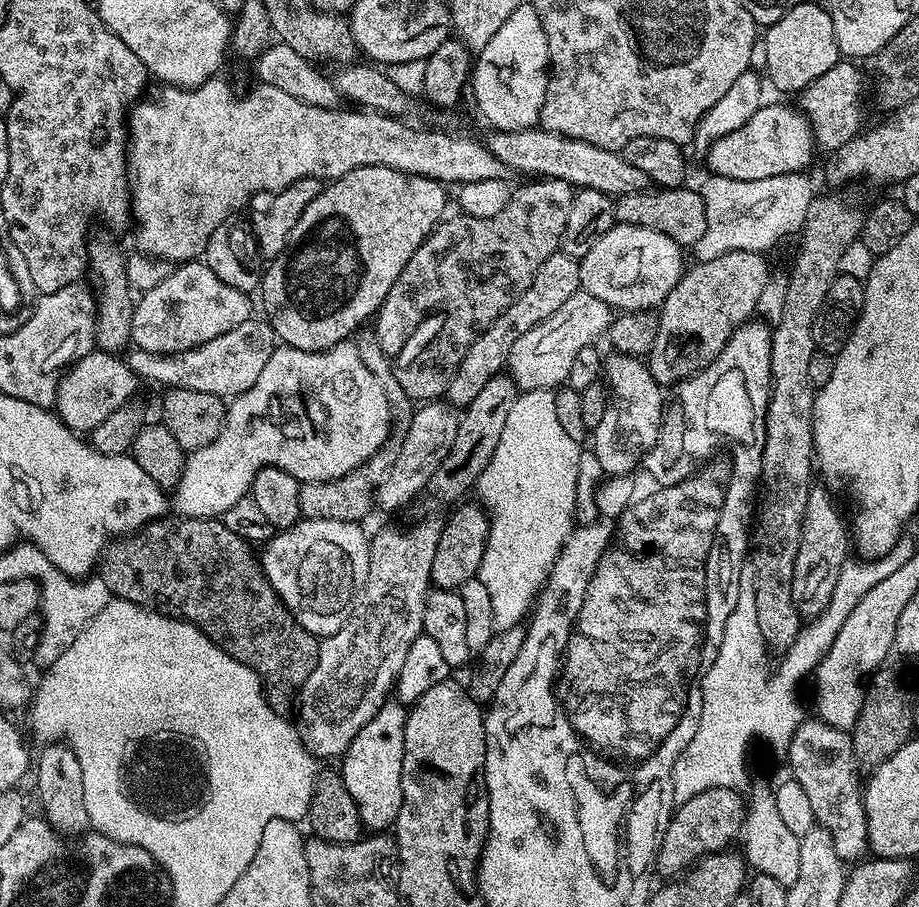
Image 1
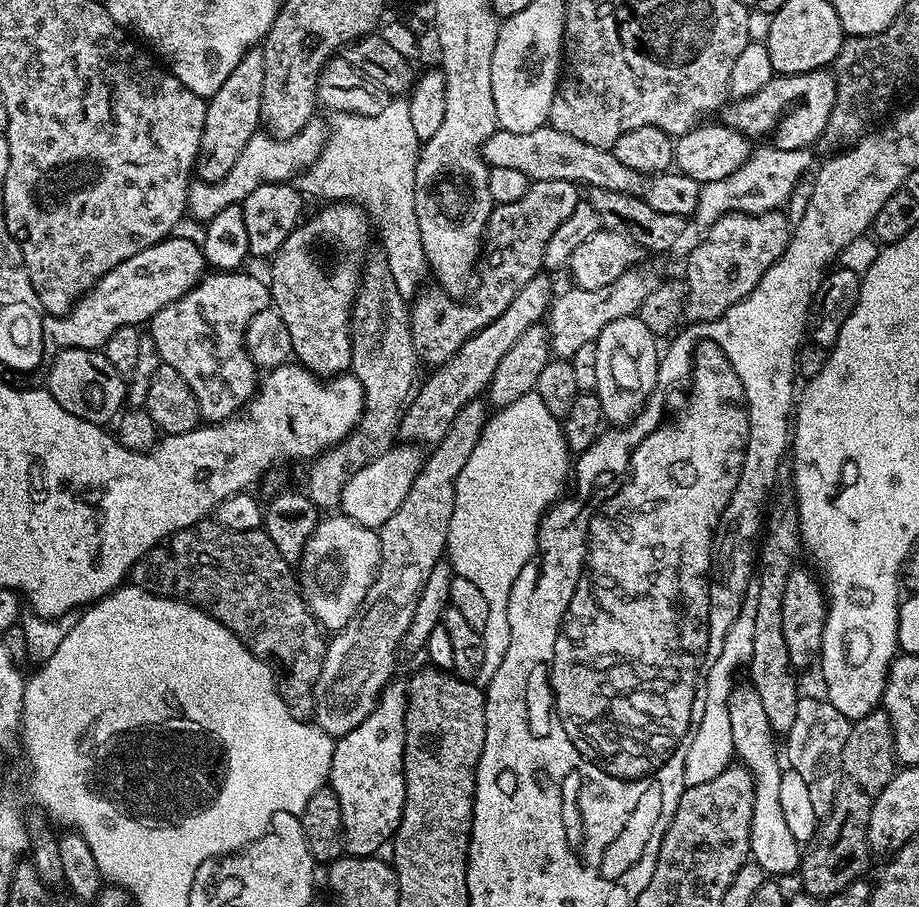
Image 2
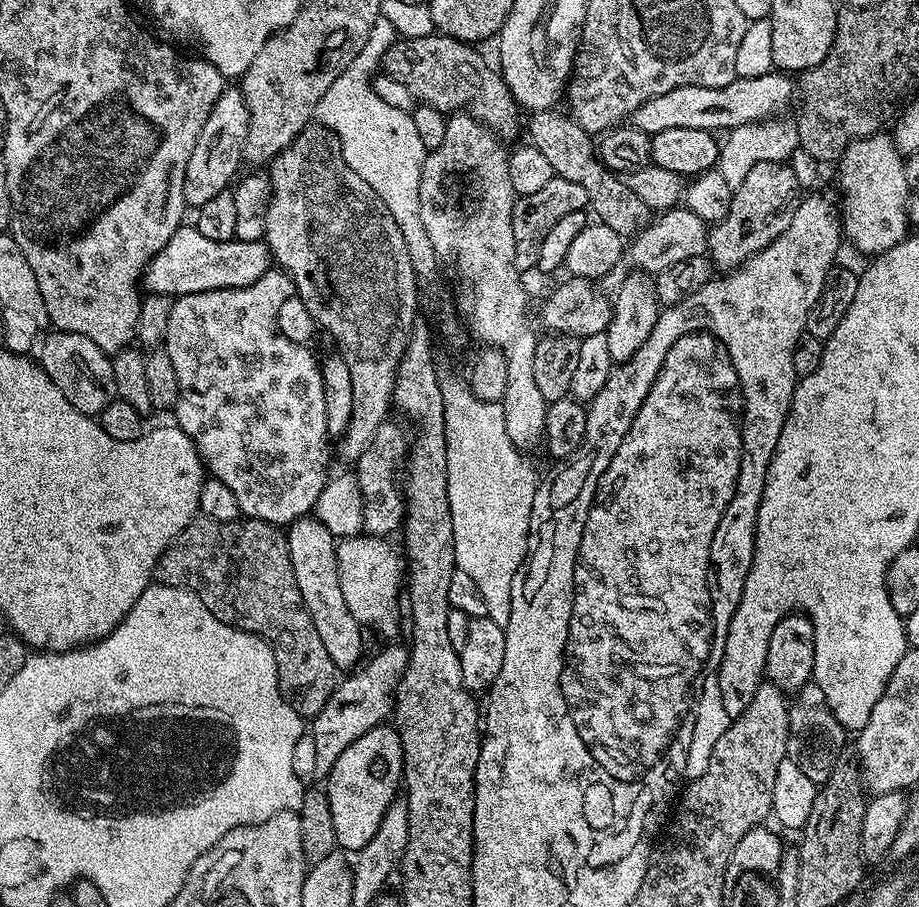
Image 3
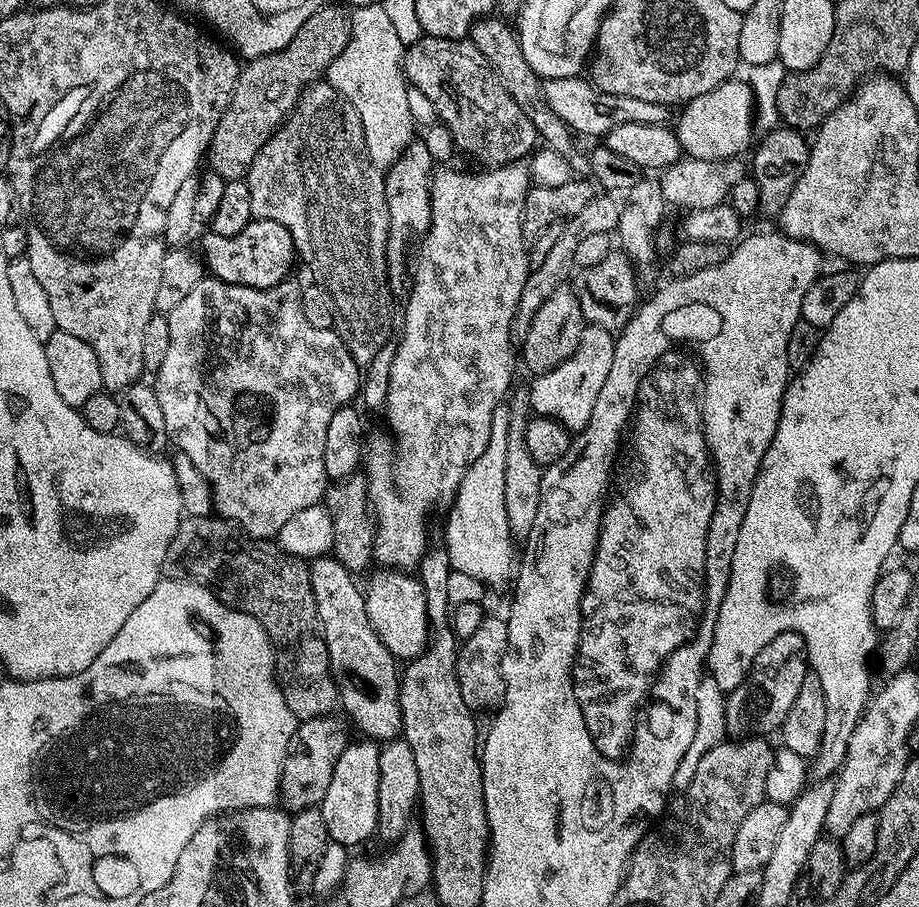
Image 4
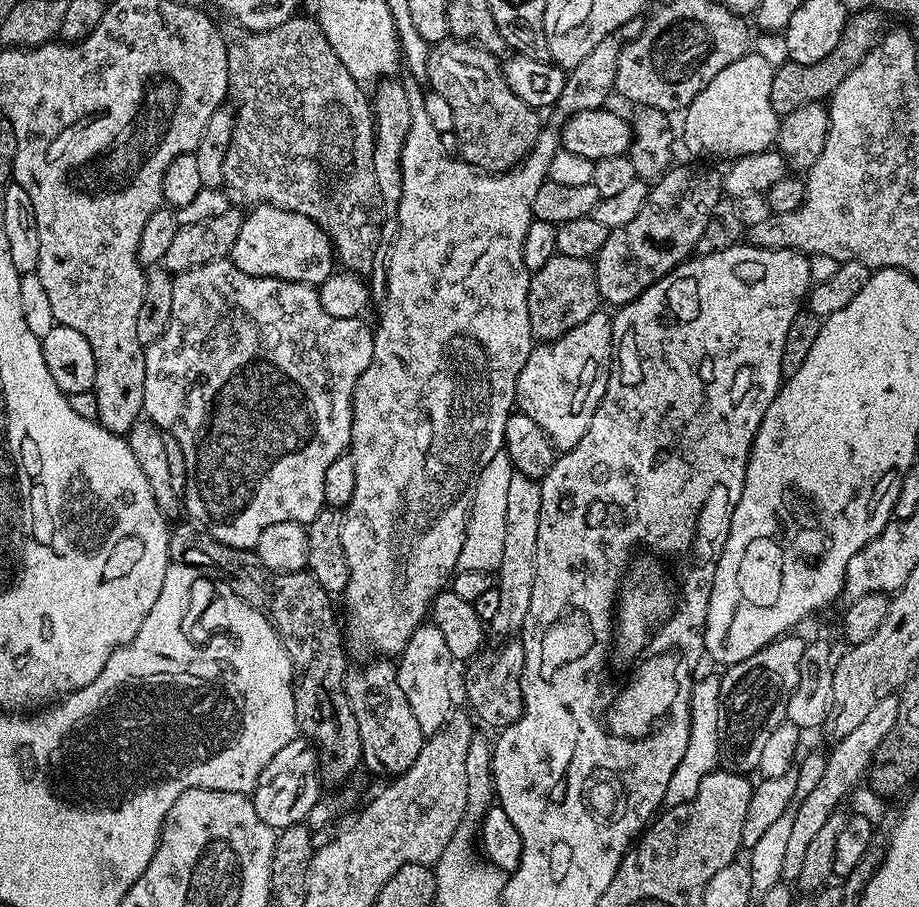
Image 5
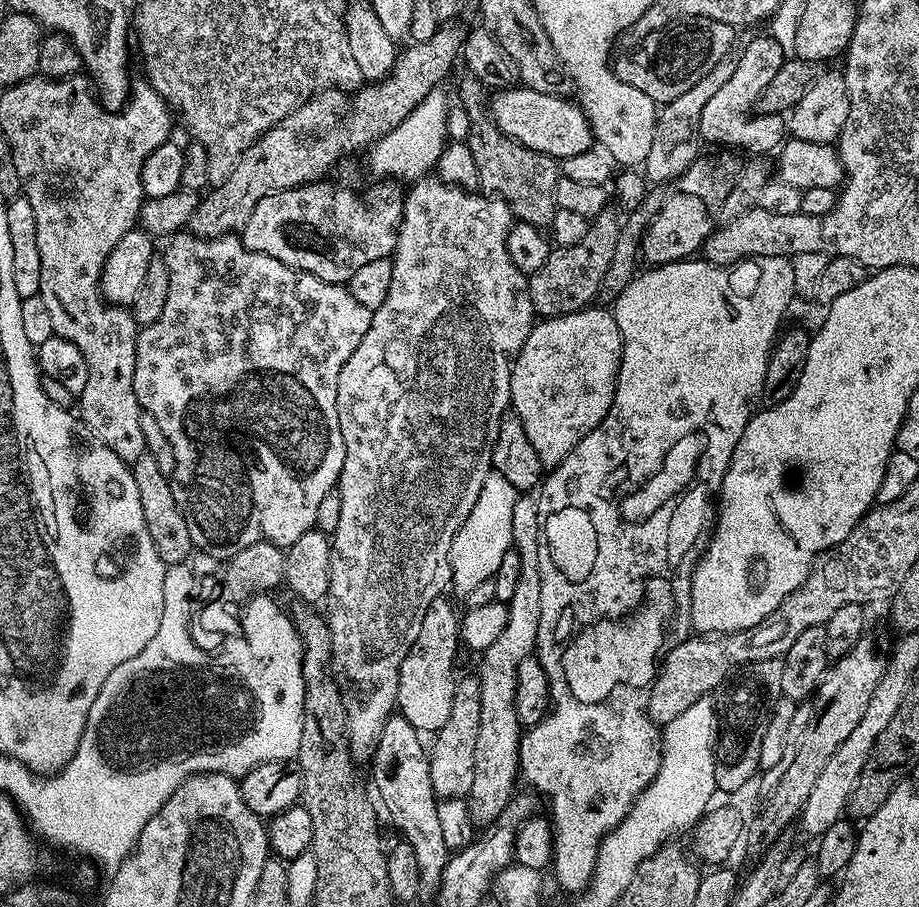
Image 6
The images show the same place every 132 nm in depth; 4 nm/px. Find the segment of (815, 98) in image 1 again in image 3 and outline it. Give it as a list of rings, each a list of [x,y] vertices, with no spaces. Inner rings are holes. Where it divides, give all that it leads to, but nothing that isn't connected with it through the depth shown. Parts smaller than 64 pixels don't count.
[[[773,70],[761,77],[737,78],[721,88],[710,86],[678,86],[670,94],[660,94],[642,102],[630,117],[631,127],[649,134],[658,130],[706,130],[715,133],[716,128],[731,130],[743,124],[766,121],[775,117],[794,100],[794,80],[791,75]]]

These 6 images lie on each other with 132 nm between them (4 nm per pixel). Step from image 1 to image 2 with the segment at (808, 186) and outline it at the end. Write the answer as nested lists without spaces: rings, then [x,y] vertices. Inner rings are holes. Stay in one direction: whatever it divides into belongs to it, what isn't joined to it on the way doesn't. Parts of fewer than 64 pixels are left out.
[[[771,146],[753,149],[748,160],[733,174],[719,179],[716,183],[706,183],[701,187],[694,220],[702,226],[709,226],[725,214],[744,212],[760,214],[781,209],[791,196],[800,178],[813,169],[815,154],[809,148],[798,150],[778,150]]]

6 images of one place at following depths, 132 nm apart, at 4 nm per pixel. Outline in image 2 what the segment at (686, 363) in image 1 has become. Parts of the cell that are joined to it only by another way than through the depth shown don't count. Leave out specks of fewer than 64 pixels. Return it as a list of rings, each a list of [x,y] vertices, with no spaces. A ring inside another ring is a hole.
[[[777,210],[760,214],[732,212],[723,215],[707,227],[704,241],[688,256],[688,299],[684,301],[684,315],[692,322],[707,322],[724,316],[730,306],[748,296],[754,286],[761,281],[762,275],[782,256],[791,236],[790,220],[788,224],[784,212]]]

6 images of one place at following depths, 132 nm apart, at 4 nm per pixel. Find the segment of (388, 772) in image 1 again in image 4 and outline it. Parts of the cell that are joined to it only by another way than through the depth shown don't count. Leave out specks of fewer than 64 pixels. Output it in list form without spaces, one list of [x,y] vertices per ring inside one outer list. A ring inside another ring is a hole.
[[[360,738],[342,750],[342,758],[334,765],[334,778],[322,798],[319,810],[326,821],[328,839],[342,843],[349,850],[377,835],[378,822],[378,760],[381,745],[375,740]]]

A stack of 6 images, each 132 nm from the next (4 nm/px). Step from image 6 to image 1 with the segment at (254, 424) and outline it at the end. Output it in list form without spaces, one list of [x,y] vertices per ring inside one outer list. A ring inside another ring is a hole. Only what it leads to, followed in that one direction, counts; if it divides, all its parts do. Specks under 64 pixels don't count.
[[[199,259],[189,260],[173,267],[158,286],[143,293],[135,301],[134,318],[132,319],[132,344],[137,348],[171,356],[178,352],[185,352],[191,348],[202,346],[210,342],[210,338],[218,338],[218,334],[226,334],[226,330],[234,330],[234,326],[242,326],[242,322],[253,319],[253,297],[242,290],[234,290],[234,286],[226,286],[210,266]]]

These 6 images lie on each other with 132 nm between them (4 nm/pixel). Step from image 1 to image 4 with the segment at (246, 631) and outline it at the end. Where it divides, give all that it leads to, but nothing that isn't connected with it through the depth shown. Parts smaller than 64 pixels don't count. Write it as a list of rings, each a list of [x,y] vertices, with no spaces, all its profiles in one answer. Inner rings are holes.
[[[193,516],[181,519],[178,530],[172,539],[171,551],[180,555],[180,564],[191,579],[208,585],[217,598],[229,608],[238,608],[250,614],[264,627],[272,642],[276,658],[276,679],[284,690],[286,706],[297,718],[327,716],[337,707],[338,693],[332,667],[328,661],[326,638],[318,618],[318,606],[314,602],[314,590],[310,586],[309,565],[297,556],[285,556],[273,550],[273,541],[268,538],[253,538],[223,518]]]

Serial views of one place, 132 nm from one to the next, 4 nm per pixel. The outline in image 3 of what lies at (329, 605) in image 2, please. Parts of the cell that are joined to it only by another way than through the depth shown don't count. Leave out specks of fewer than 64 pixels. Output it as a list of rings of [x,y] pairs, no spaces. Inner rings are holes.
[[[367,534],[343,537],[336,546],[338,582],[342,582],[342,598],[346,598],[346,606],[350,606],[350,614],[354,614],[359,624],[388,636],[384,638],[396,638],[400,632],[400,604],[402,608],[402,585],[406,580],[406,570],[402,565],[401,553],[397,549],[396,553],[388,543],[387,539]]]

